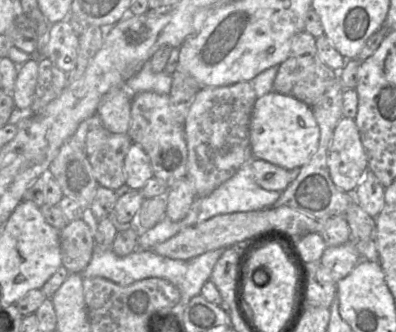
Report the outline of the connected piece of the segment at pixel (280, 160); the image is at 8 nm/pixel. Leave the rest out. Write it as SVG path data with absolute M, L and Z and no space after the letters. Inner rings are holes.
M276 91L257 97L250 121L250 146L253 158L287 170L301 168L316 152L320 129L312 106Z

